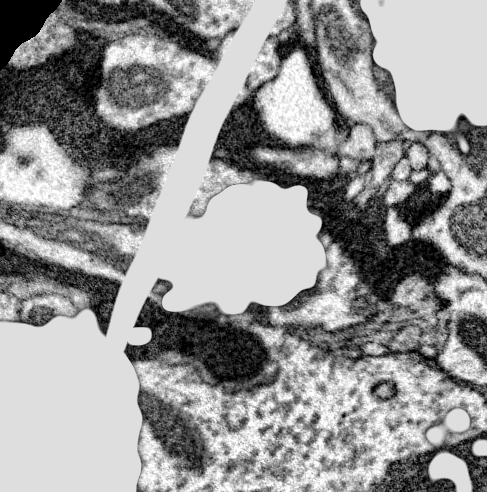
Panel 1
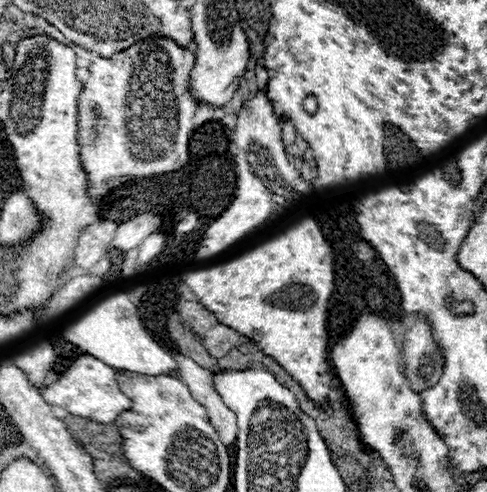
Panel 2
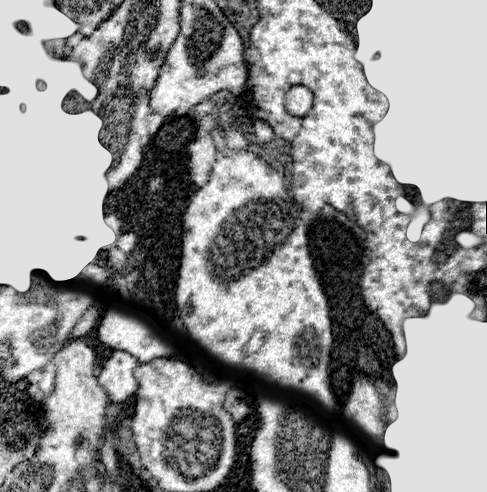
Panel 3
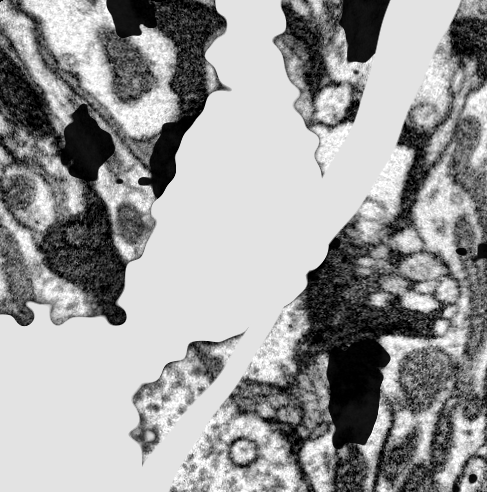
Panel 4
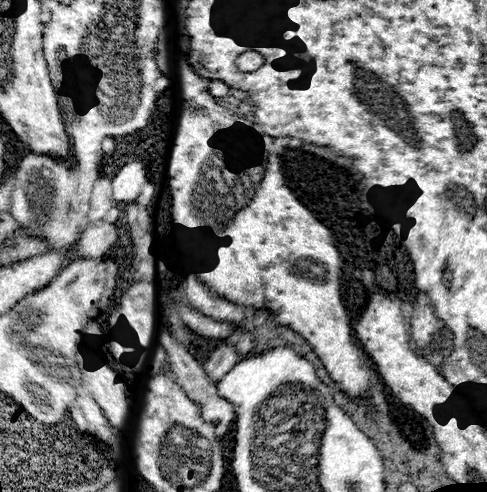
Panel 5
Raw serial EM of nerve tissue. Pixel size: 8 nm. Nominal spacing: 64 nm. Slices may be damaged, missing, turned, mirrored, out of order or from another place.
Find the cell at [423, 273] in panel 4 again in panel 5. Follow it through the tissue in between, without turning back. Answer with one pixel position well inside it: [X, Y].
[95, 241]

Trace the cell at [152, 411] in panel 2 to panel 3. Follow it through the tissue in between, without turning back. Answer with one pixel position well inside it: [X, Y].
[177, 427]

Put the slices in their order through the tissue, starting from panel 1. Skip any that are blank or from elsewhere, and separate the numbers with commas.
1, 4, 3, 5, 2

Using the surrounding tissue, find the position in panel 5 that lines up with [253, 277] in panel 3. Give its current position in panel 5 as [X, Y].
[242, 213]

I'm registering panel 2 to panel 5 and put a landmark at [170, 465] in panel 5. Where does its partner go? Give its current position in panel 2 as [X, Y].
[180, 462]

